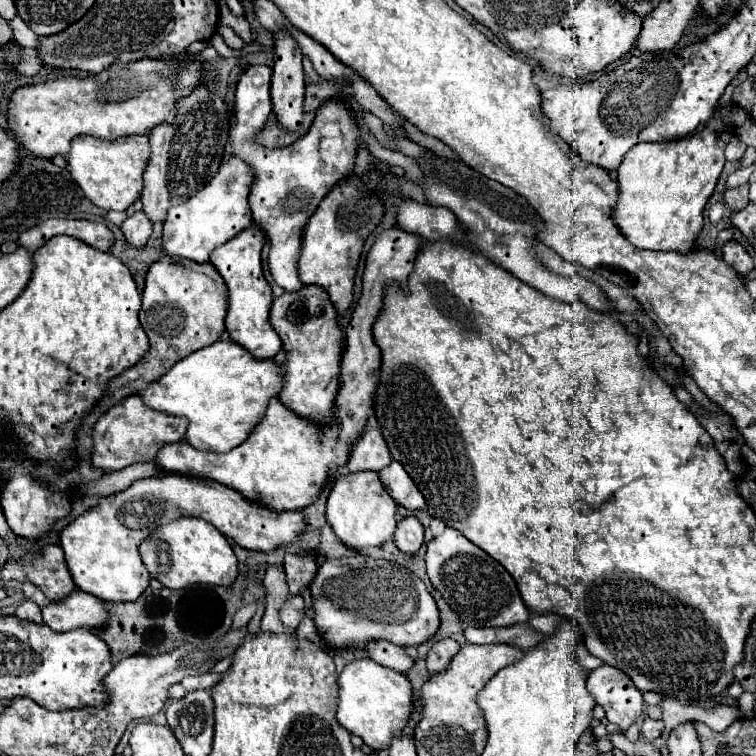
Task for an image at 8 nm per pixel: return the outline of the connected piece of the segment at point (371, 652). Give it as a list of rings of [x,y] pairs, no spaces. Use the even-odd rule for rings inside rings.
[[[374,640],[366,646],[366,652],[368,656],[386,666],[386,668],[392,668],[392,670],[398,670],[402,674],[406,674],[412,666],[414,666],[414,660],[404,652],[402,646],[396,646],[392,642],[386,642],[386,640]]]

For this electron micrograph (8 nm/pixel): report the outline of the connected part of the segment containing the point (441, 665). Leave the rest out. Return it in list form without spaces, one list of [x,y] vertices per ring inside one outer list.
[[[444,638],[444,640],[438,640],[430,652],[428,652],[428,658],[426,658],[426,666],[428,666],[428,672],[430,674],[436,674],[440,670],[444,670],[450,662],[450,658],[460,650],[458,642],[452,640],[452,638]]]

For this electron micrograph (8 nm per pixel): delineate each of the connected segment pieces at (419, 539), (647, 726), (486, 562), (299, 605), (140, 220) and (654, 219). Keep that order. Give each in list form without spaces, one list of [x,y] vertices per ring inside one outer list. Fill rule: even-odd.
[[[406,516],[400,520],[396,534],[394,534],[394,544],[406,552],[406,554],[416,554],[422,544],[424,544],[424,526],[416,516]]]
[[[644,718],[644,724],[642,724],[642,736],[652,742],[656,738],[660,738],[664,732],[664,722],[662,720],[652,720],[652,718]]]
[[[446,528],[428,544],[426,566],[430,582],[466,626],[514,626],[530,618],[512,576],[458,530]]]
[[[290,594],[280,608],[280,620],[288,630],[296,630],[298,622],[304,616],[304,600],[300,594]]]
[[[142,210],[134,212],[132,216],[128,216],[128,218],[122,222],[120,228],[122,228],[126,240],[128,240],[132,246],[136,246],[136,248],[144,246],[146,240],[148,240],[148,236],[152,234],[152,222],[146,218],[146,214],[144,214]]]
[[[720,100],[710,120],[694,134],[662,144],[642,142],[630,148],[616,170],[620,200],[614,206],[614,222],[636,248],[678,250],[694,248],[702,230],[702,212],[724,166],[724,148],[736,136],[736,124],[722,112],[734,108],[730,100]]]

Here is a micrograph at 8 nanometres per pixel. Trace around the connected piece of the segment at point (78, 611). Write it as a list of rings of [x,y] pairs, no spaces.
[[[74,590],[64,600],[44,606],[42,618],[44,624],[48,624],[54,632],[66,632],[74,628],[92,630],[106,624],[108,612],[100,598],[94,598],[82,590]]]

